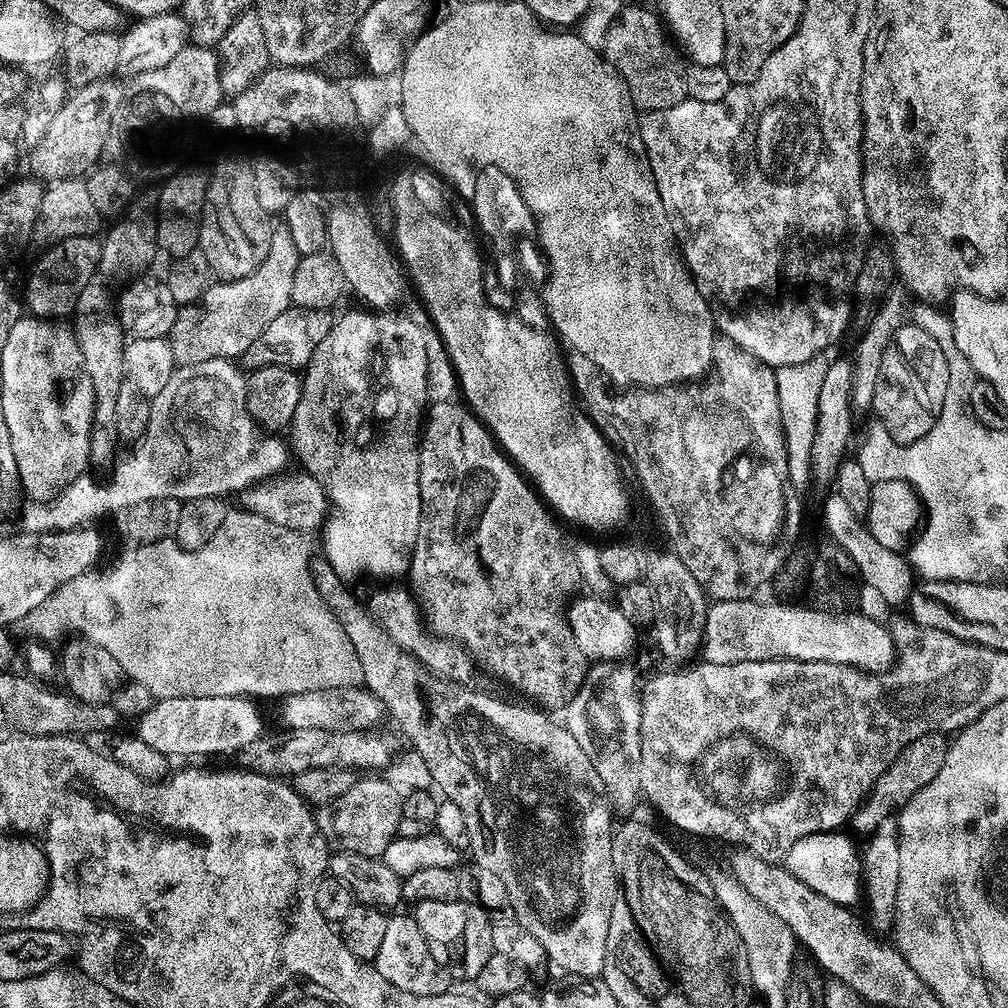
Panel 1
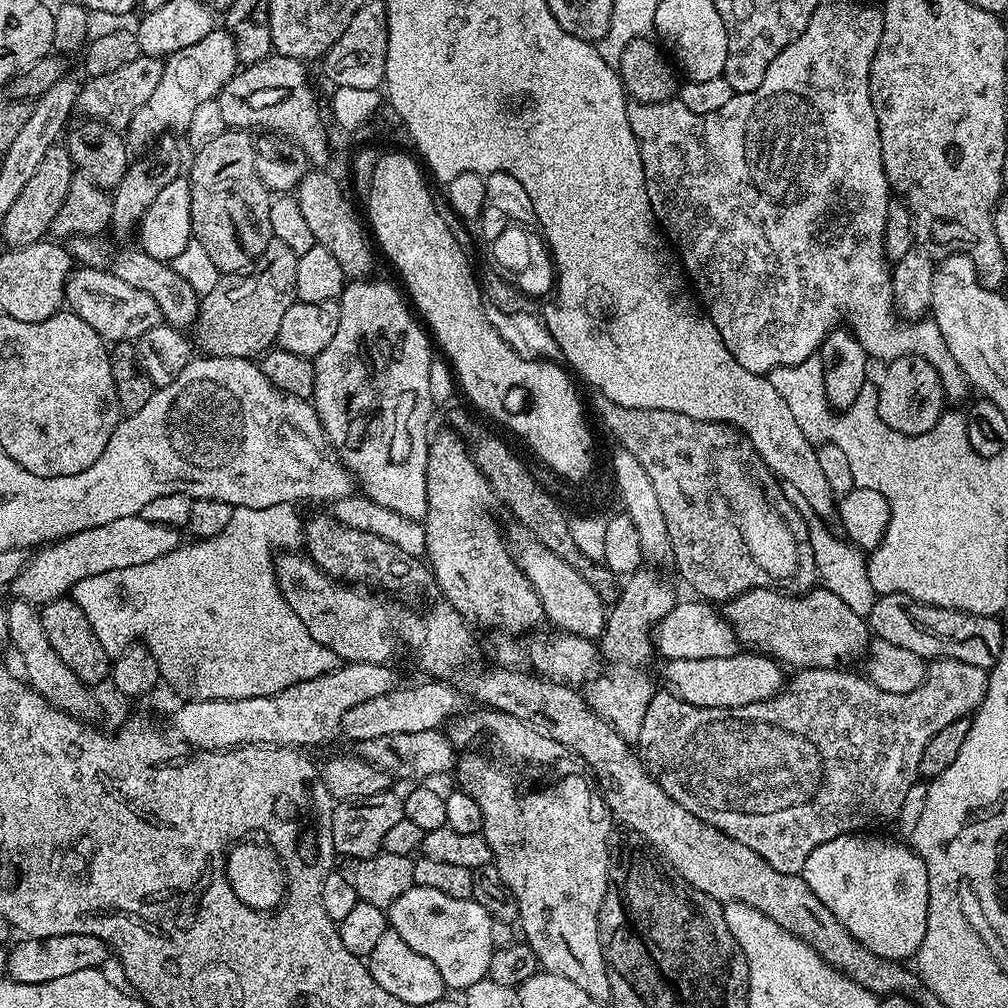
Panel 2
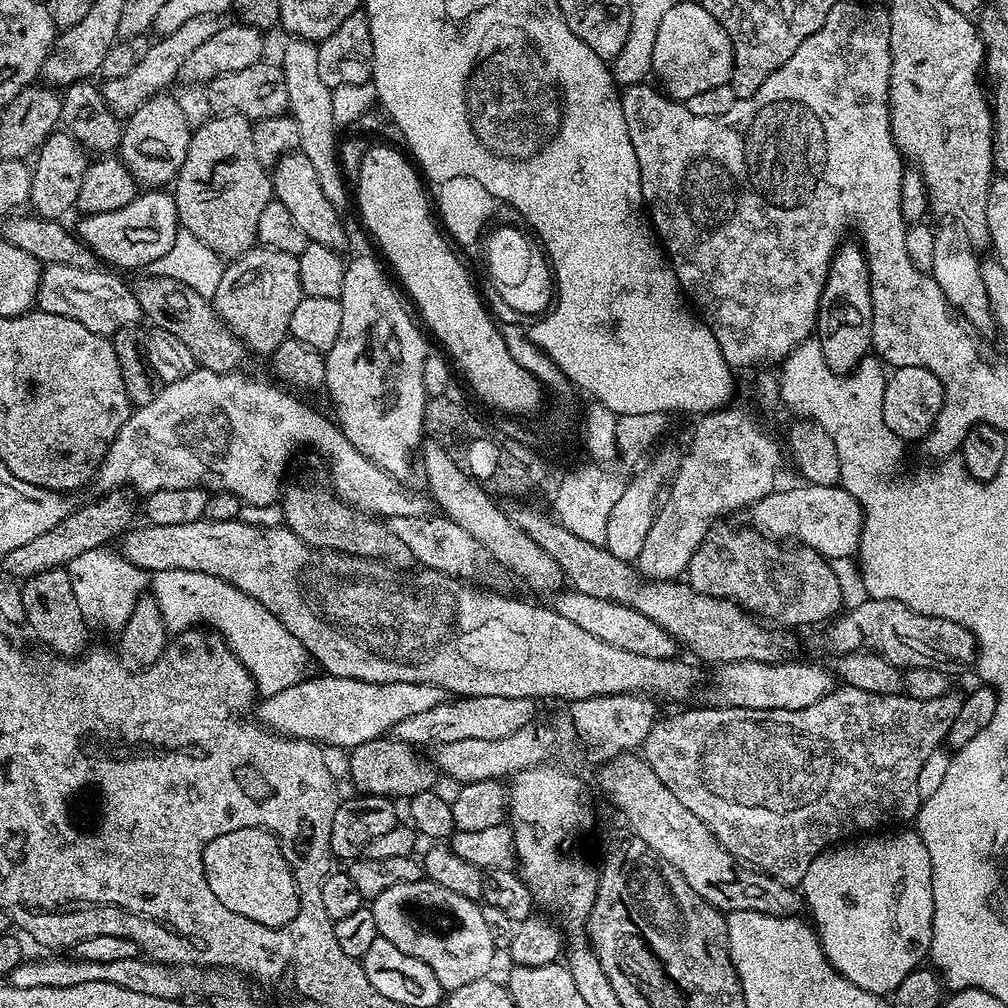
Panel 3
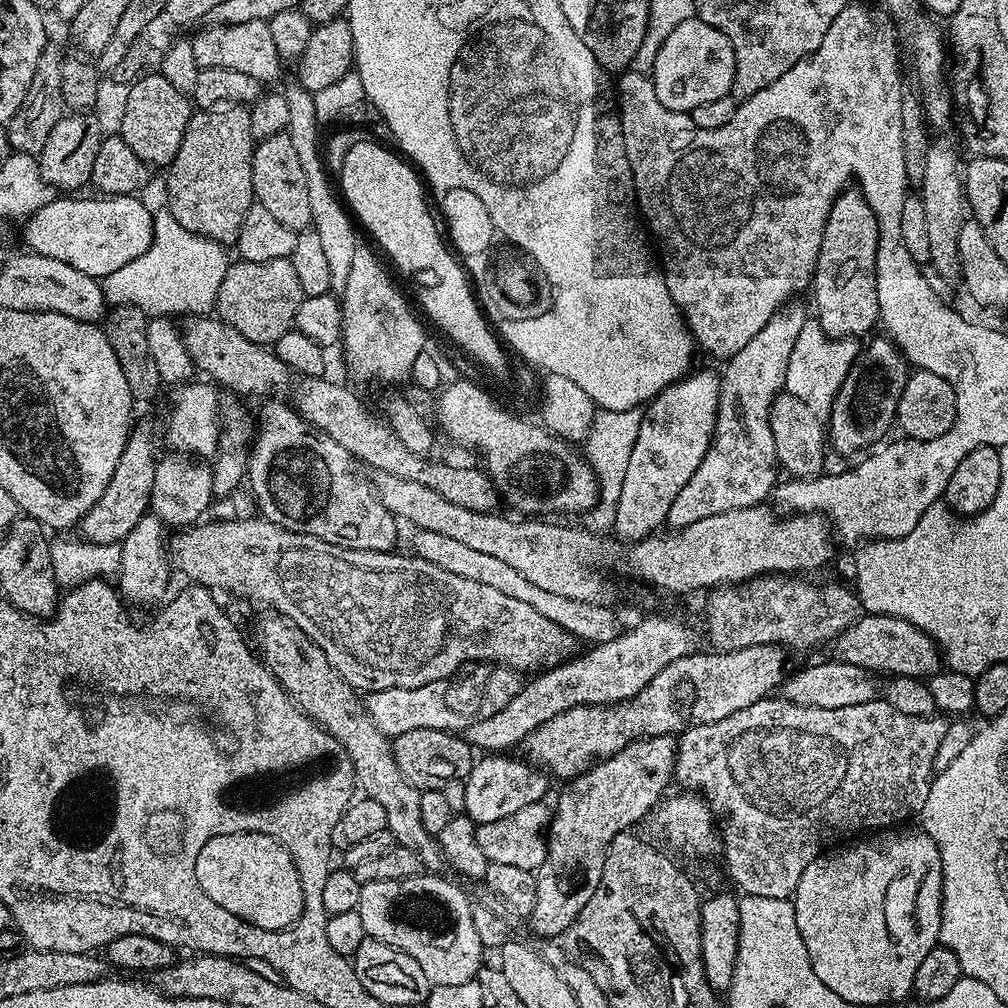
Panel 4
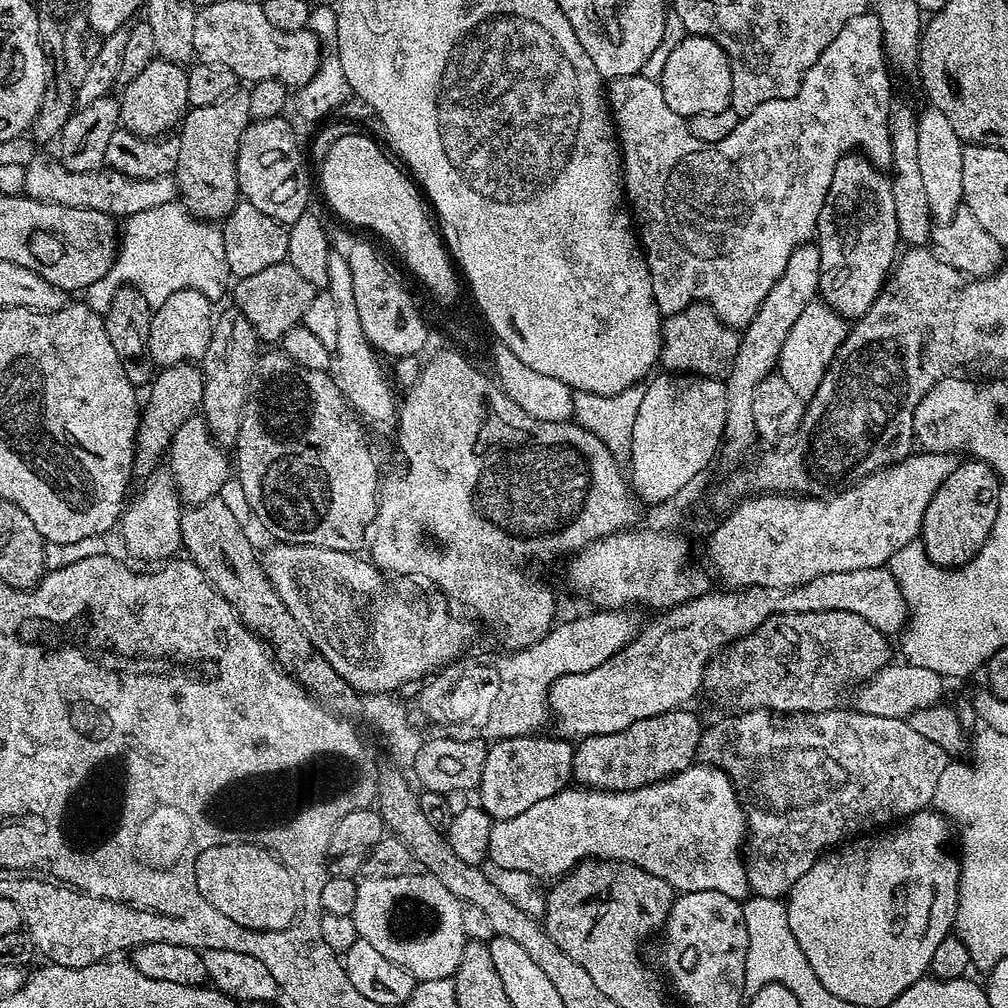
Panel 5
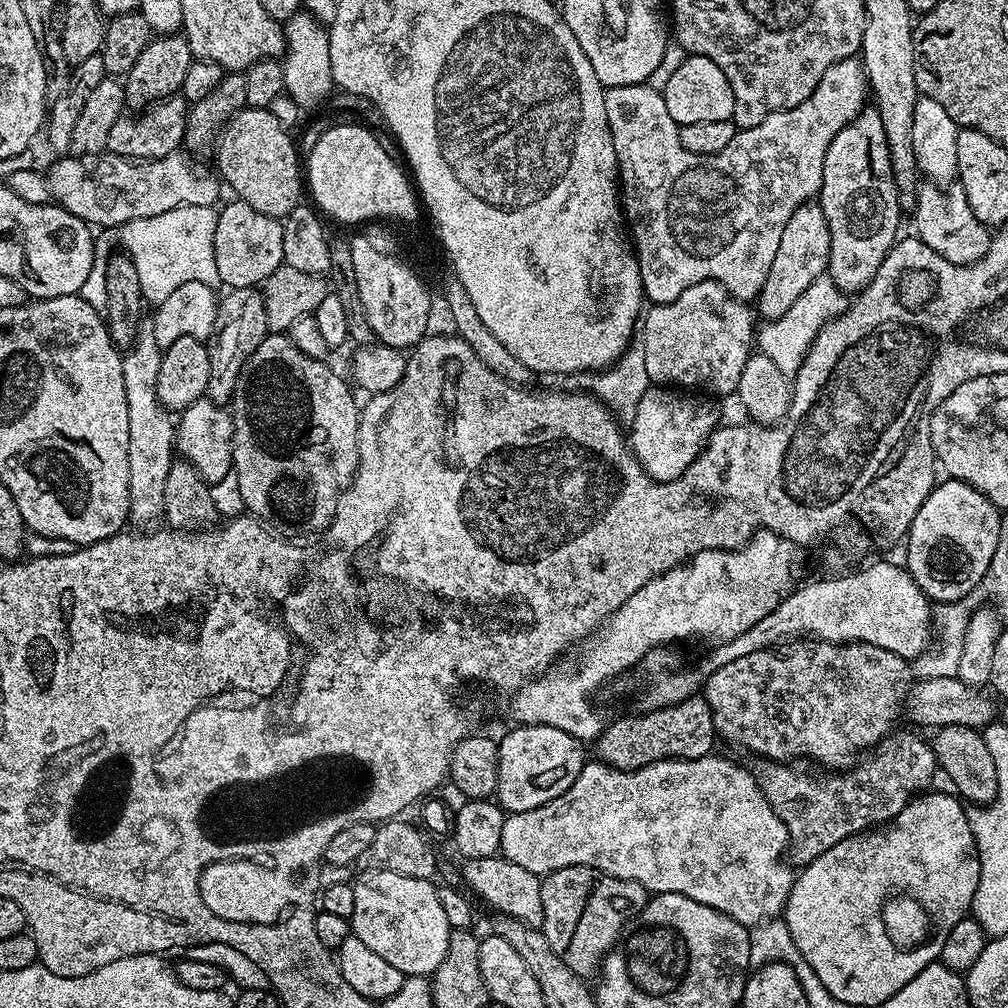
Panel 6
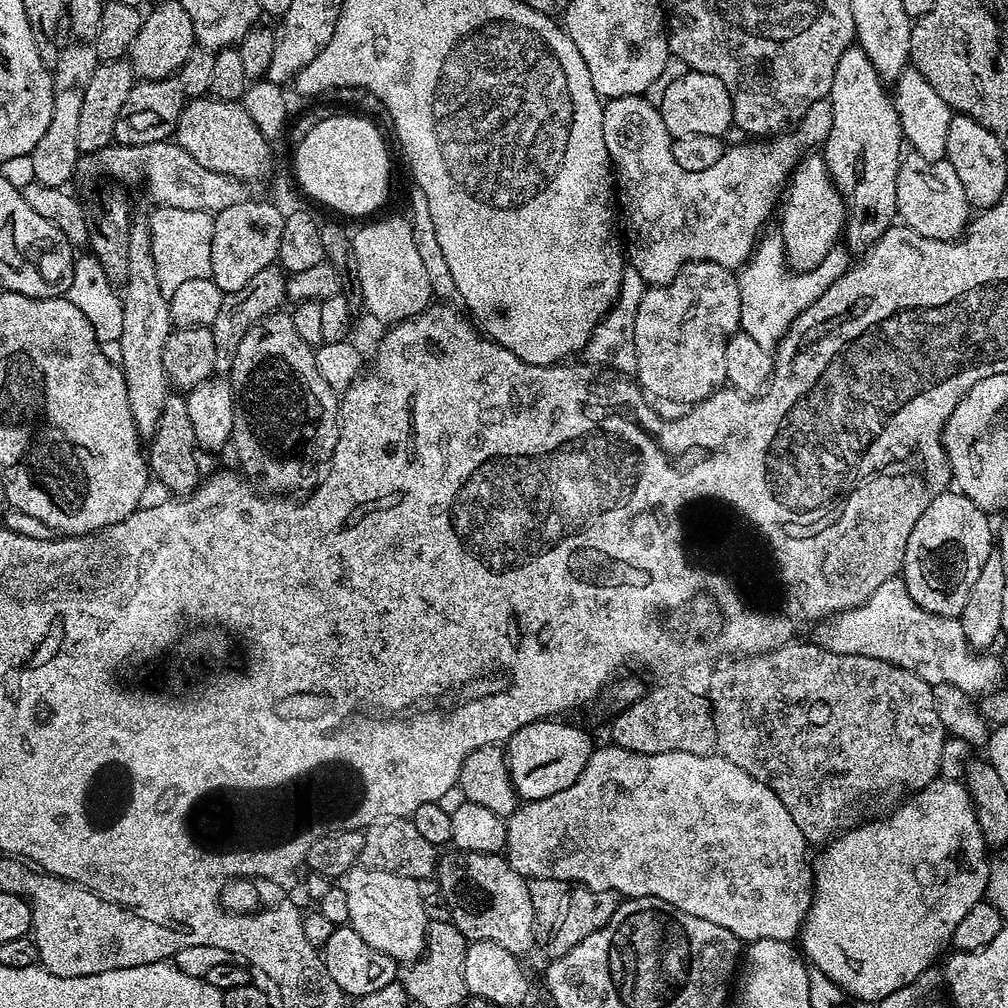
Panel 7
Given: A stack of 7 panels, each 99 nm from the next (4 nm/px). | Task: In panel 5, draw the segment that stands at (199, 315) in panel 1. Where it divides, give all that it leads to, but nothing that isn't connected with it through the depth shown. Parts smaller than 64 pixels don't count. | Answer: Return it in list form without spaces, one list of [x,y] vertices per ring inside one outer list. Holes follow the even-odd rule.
[[[287,262],[270,266],[258,274],[241,276],[235,281],[234,292],[235,288],[235,307],[239,308],[242,314],[246,314],[246,318],[250,318],[250,326],[254,326],[256,335],[264,342],[283,341],[286,330],[303,321],[306,310],[310,307],[310,302],[314,302],[318,291]]]

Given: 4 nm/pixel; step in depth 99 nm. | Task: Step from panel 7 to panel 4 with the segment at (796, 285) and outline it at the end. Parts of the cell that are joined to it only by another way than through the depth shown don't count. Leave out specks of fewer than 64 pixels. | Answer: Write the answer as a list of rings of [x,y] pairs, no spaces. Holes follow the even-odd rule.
[[[805,319],[798,338],[794,341],[794,350],[790,353],[790,366],[786,366],[784,392],[801,399],[812,411],[828,414],[832,410],[832,401],[840,393],[840,387],[848,371],[862,351],[859,339],[831,340],[815,319]]]

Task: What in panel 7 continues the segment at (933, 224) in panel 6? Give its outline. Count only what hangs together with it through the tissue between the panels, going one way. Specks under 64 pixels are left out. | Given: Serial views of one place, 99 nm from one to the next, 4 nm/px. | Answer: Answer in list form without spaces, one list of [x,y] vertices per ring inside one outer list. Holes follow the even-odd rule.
[[[908,154],[900,161],[896,175],[896,215],[905,228],[922,234],[922,238],[935,240],[959,240],[970,223],[970,205],[966,190],[958,178],[958,170],[943,160],[927,160]]]

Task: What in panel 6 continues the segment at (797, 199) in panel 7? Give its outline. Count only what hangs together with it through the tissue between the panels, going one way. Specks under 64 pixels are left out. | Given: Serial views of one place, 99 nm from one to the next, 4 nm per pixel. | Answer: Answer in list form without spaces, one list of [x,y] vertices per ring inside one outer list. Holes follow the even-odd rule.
[[[809,202],[798,206],[786,222],[786,230],[782,230],[782,242],[778,242],[778,254],[774,254],[774,263],[770,266],[770,274],[766,274],[766,282],[758,297],[760,312],[765,321],[777,320],[802,298],[806,290],[819,276],[828,271],[830,258],[830,226],[826,222],[826,214],[822,214],[819,203]]]

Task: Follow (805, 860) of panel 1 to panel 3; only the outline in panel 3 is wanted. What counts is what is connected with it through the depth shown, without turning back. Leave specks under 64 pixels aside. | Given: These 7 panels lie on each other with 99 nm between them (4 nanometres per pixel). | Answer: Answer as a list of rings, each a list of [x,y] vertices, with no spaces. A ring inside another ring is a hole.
[[[892,830],[864,834],[825,848],[816,855],[814,862],[810,862],[802,885],[803,903],[812,914],[811,923],[832,968],[842,974],[842,978],[854,982],[854,986],[881,998],[891,994],[906,974],[929,959],[934,926],[930,853],[916,831],[888,831]]]

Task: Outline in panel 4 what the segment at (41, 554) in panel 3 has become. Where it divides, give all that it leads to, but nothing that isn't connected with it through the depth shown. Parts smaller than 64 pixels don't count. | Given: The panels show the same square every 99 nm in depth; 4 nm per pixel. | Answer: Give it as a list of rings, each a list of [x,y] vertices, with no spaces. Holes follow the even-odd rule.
[[[137,423],[128,434],[122,458],[118,458],[118,466],[114,466],[114,478],[110,478],[110,486],[106,486],[102,498],[94,502],[94,506],[79,522],[78,532],[83,539],[90,544],[120,544],[139,520],[149,515],[157,459],[155,430],[148,424]]]

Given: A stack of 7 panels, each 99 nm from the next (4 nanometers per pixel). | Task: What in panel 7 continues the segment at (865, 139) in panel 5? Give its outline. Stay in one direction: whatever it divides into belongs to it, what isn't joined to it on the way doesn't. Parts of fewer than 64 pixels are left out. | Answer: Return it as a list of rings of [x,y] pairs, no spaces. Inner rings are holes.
[[[623,96],[622,98],[614,98],[604,104],[604,117],[602,118],[602,134],[606,137],[606,150],[612,159],[612,166],[615,175],[618,177],[618,204],[622,209],[622,220],[628,223],[628,236],[626,232],[626,260],[634,270],[638,270],[638,274],[642,274],[645,285],[655,286],[657,284],[670,284],[674,277],[680,273],[686,264],[692,264],[695,260],[702,262],[714,262],[718,266],[726,266],[733,270],[743,269],[744,265],[752,258],[753,252],[756,250],[758,241],[761,239],[762,233],[765,231],[764,223],[772,216],[772,211],[777,211],[778,205],[781,203],[782,197],[788,188],[792,173],[795,172],[797,165],[804,159],[805,155],[813,150],[819,149],[825,138],[830,134],[830,126],[832,125],[832,105],[827,99],[814,102],[814,106],[810,106],[810,110],[806,110],[806,114],[802,119],[797,120],[795,125],[771,138],[761,139],[759,142],[748,142],[752,144],[740,144],[737,148],[729,147],[722,154],[722,158],[718,158],[718,166],[710,166],[710,170],[698,170],[697,172],[687,172],[682,170],[682,166],[678,166],[678,162],[674,162],[674,154],[672,153],[673,137],[666,130],[666,122],[662,122],[662,114],[657,105],[651,104],[646,96]]]

